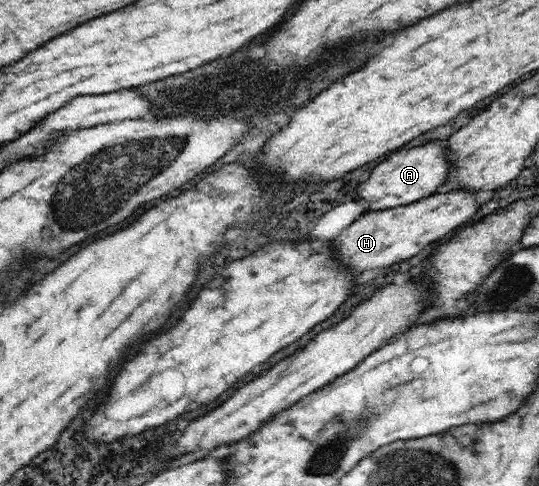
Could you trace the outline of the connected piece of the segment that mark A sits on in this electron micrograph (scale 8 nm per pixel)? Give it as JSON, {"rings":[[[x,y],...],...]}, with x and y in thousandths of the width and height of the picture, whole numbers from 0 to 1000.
{"rings":[[[814,288],[788,305],[766,305],[755,317],[751,313],[725,317],[714,333],[692,346],[688,366],[662,387],[666,407],[685,416],[685,432],[714,432],[744,420],[763,420],[807,399],[809,387],[822,381],[829,354],[837,350],[837,340],[826,323],[829,313],[826,300],[829,300],[829,288]]]}

